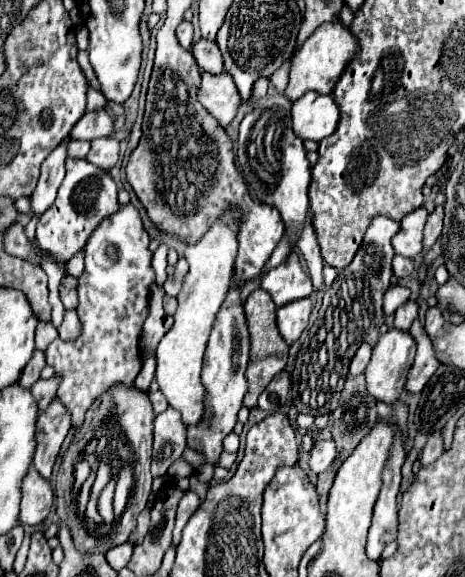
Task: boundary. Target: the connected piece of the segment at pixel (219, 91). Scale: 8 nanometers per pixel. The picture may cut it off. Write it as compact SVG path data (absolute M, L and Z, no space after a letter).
M202 73L202 85L200 85L200 103L220 121L220 125L228 125L236 113L238 107L242 105L240 93L228 77L228 73L212 75L212 73Z

